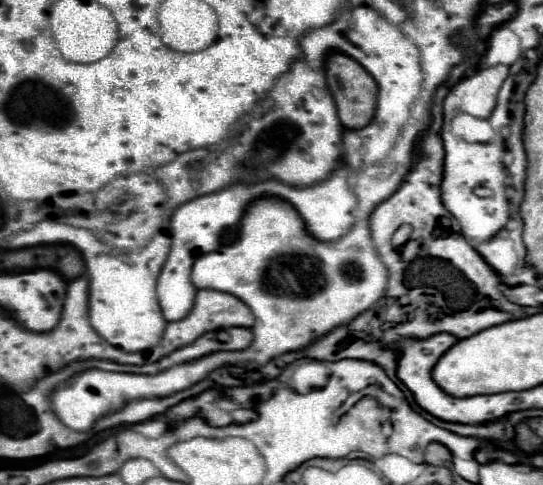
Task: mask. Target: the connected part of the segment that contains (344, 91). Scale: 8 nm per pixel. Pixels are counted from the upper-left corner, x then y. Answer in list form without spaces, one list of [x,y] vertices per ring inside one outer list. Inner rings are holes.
[[[331,52],[325,58],[325,76],[327,76],[327,86],[335,98],[341,124],[345,128],[365,126],[365,122],[373,118],[375,100],[377,100],[377,82],[373,80],[373,76],[357,60],[353,60],[343,52]]]

